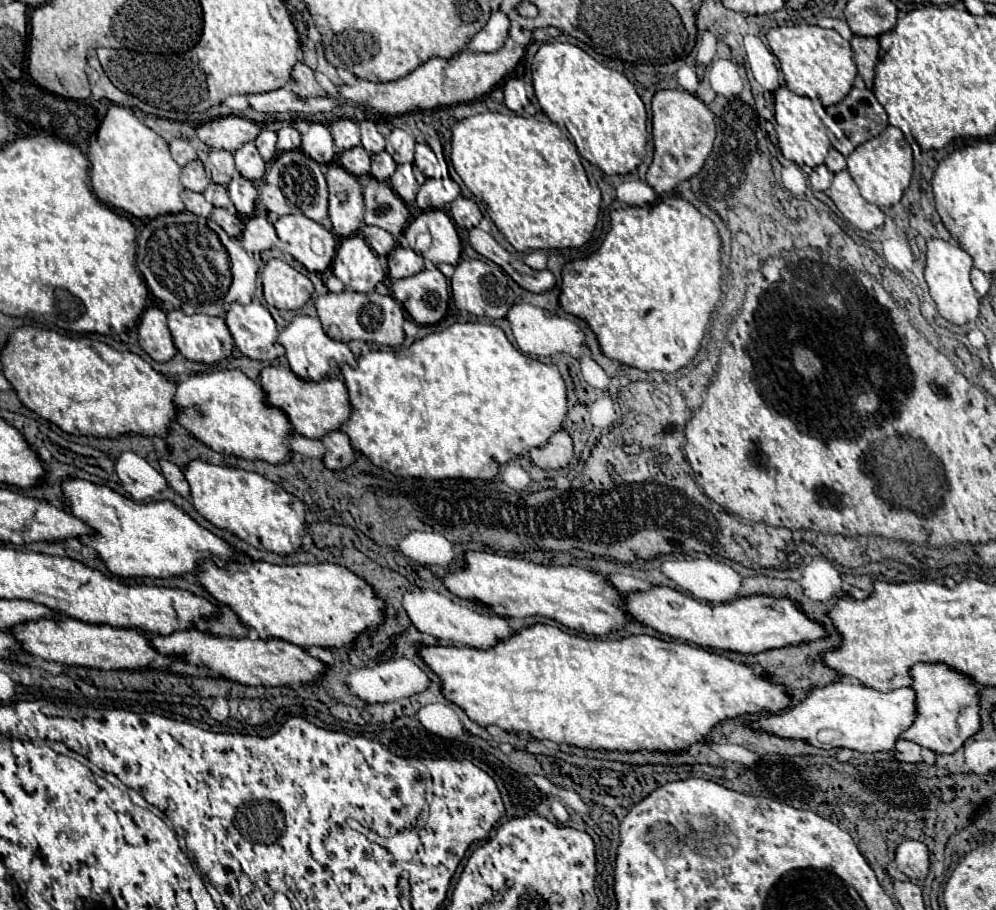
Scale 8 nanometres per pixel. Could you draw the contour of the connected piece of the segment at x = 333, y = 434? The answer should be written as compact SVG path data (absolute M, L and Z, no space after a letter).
M330 431L320 441L326 447L322 461L328 469L344 469L356 461L356 453L352 451L350 439L342 431Z

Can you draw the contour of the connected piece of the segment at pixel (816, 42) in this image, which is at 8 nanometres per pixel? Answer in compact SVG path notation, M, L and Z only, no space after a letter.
M794 25L794 27L774 27L766 33L772 53L780 61L780 69L786 79L786 87L810 99L817 99L824 107L840 103L856 79L856 65L852 61L852 49L846 39L842 39L834 29L822 29L816 25Z

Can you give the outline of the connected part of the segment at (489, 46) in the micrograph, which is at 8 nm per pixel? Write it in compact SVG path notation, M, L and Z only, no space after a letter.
M496 11L496 13L492 13L490 21L486 23L486 27L480 33L476 33L474 39L466 45L466 49L468 51L494 53L508 39L508 31L510 31L510 19L508 19L508 15L504 11Z

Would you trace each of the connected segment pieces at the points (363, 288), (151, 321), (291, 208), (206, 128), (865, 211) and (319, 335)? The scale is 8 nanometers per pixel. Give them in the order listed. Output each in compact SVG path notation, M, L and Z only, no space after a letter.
M360 235L348 237L340 243L332 261L332 271L346 287L360 293L372 293L384 279L384 269L376 253Z
M148 307L144 311L138 325L138 343L158 363L166 363L176 355L176 345L162 309Z
M288 151L280 153L272 165L266 171L266 177L258 185L258 201L260 205L274 215L288 215L300 211L308 219L322 221L328 217L328 187L326 187L326 177L320 171L320 165L304 155L304 151Z
M220 117L212 119L196 129L196 135L200 141L204 141L210 147L236 151L244 143L254 141L260 133L260 127L244 117Z
M840 171L834 175L828 195L838 211L860 231L874 231L884 225L884 213L860 195L848 171Z
M308 315L294 317L292 323L286 329L280 331L278 341L286 349L286 359L290 363L290 369L298 377L308 379L308 381L320 381L320 379L326 379L326 377L338 377L342 363L348 363L350 367L356 367L358 365L346 343L334 341L334 339L330 339L324 333L318 317L308 317Z

